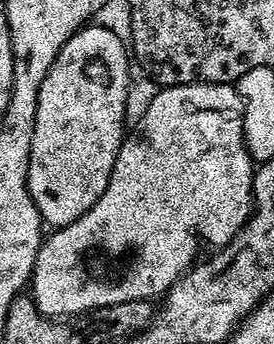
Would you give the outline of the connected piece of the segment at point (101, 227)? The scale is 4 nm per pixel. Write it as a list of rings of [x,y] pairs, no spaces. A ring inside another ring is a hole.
[[[198,83],[196,85],[166,85],[158,88],[155,99],[151,99],[151,107],[147,107],[147,111],[143,111],[143,119],[139,119],[133,126],[133,134],[126,136],[121,142],[119,151],[117,152],[117,158],[115,163],[111,167],[111,179],[107,183],[107,187],[103,191],[103,195],[99,195],[99,199],[91,207],[91,211],[87,211],[79,219],[75,219],[75,223],[70,225],[63,225],[52,230],[53,233],[44,238],[41,243],[41,250],[37,252],[37,258],[33,264],[33,275],[31,278],[31,296],[33,301],[37,305],[43,316],[51,317],[54,319],[73,319],[76,313],[85,313],[88,309],[94,309],[94,311],[100,311],[102,309],[109,308],[110,305],[126,305],[132,301],[147,301],[150,299],[160,298],[162,295],[168,293],[169,289],[182,277],[189,269],[193,268],[195,262],[198,260],[199,254],[197,254],[197,248],[200,247],[201,241],[206,241],[207,244],[213,245],[209,247],[220,247],[227,245],[233,236],[237,234],[243,226],[249,222],[249,215],[253,212],[254,200],[253,200],[253,175],[255,172],[255,162],[253,157],[249,153],[249,148],[245,146],[245,122],[243,120],[245,115],[245,105],[241,102],[241,96],[237,94],[236,88],[232,84],[228,85],[211,85],[208,83]]]

